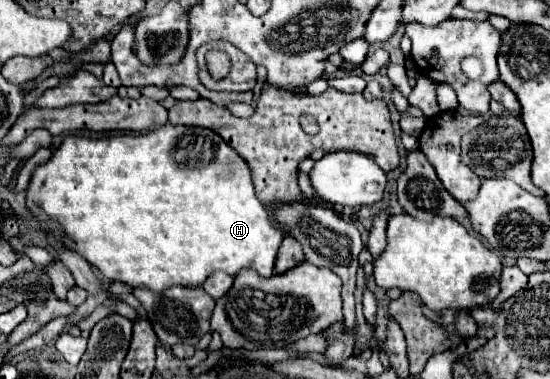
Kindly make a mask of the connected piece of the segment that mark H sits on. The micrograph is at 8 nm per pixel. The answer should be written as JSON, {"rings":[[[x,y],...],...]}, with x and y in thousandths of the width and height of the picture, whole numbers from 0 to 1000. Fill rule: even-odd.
{"rings":[[[298,327],[269,354],[175,369],[120,359],[91,422],[62,443],[47,501],[47,549],[73,586],[78,559],[102,580],[131,633],[111,633],[115,646],[138,654],[196,739],[215,739],[240,760],[262,755],[280,770],[309,755],[367,755],[393,712],[425,728],[440,707],[462,707],[487,734],[498,723],[502,665],[516,633],[513,607],[498,596],[495,570],[462,512],[451,433],[393,348],[356,332]]]}

